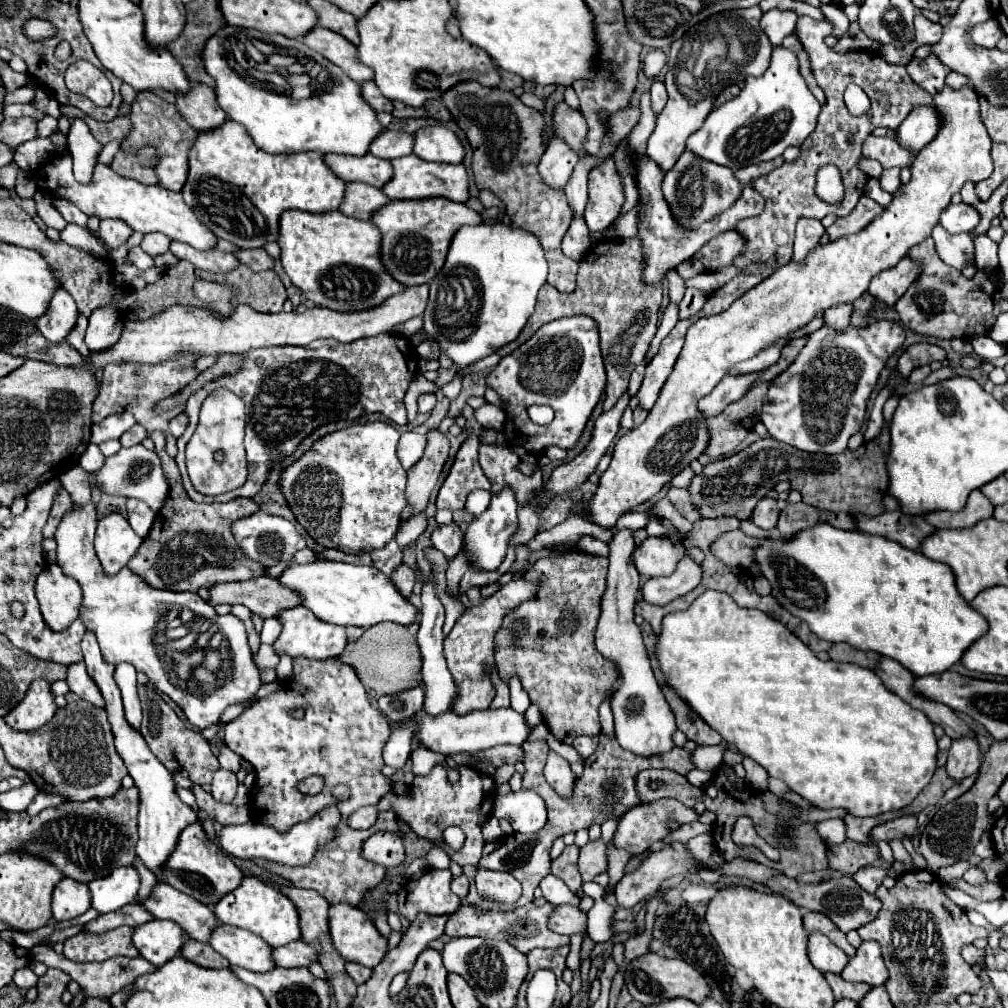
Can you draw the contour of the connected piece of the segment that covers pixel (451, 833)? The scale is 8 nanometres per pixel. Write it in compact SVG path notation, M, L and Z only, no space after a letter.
M446 827L444 829L444 843L454 849L454 851L460 851L460 847L464 845L464 833L458 829L458 827Z

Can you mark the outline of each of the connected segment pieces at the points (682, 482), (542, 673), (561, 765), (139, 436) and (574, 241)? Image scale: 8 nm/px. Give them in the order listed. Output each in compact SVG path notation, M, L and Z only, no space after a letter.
M686 467L686 469L682 469L682 471L680 471L672 481L670 481L670 485L674 485L674 487L688 487L692 477L694 477L692 469L690 469L690 467Z
M516 545L516 561L510 573L538 583L536 595L504 617L496 633L494 659L502 681L518 677L530 701L538 705L550 733L558 741L572 745L580 735L600 735L598 707L608 699L618 679L616 667L594 647L608 557L570 549L562 557L540 557L536 563L530 563L532 553L528 545Z
M554 751L548 753L548 763L544 767L544 777L558 795L562 795L562 797L572 795L574 775L570 771L570 763L566 759L562 759L560 755L556 755Z
M136 423L132 429L128 429L128 431L120 437L120 443L122 443L122 447L132 447L132 445L142 443L144 437L146 437L146 429L144 429L140 423Z
M576 219L572 221L568 233L562 239L562 251L566 257L580 261L586 253L586 249L590 247L590 231L584 223L584 219Z

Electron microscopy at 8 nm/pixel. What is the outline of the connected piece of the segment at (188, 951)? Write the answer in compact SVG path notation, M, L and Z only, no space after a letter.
M188 939L180 951L180 955L184 959L190 959L192 963L200 965L200 967L212 967L212 969L222 969L222 967L228 967L230 963L218 955L208 943L200 943L200 941L194 941L194 939Z

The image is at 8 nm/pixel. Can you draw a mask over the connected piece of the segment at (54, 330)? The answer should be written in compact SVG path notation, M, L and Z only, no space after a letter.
M60 287L60 291L52 295L52 303L48 303L48 311L40 319L36 319L36 327L50 343L60 343L74 327L76 317L78 317L78 309L72 295L68 295Z

